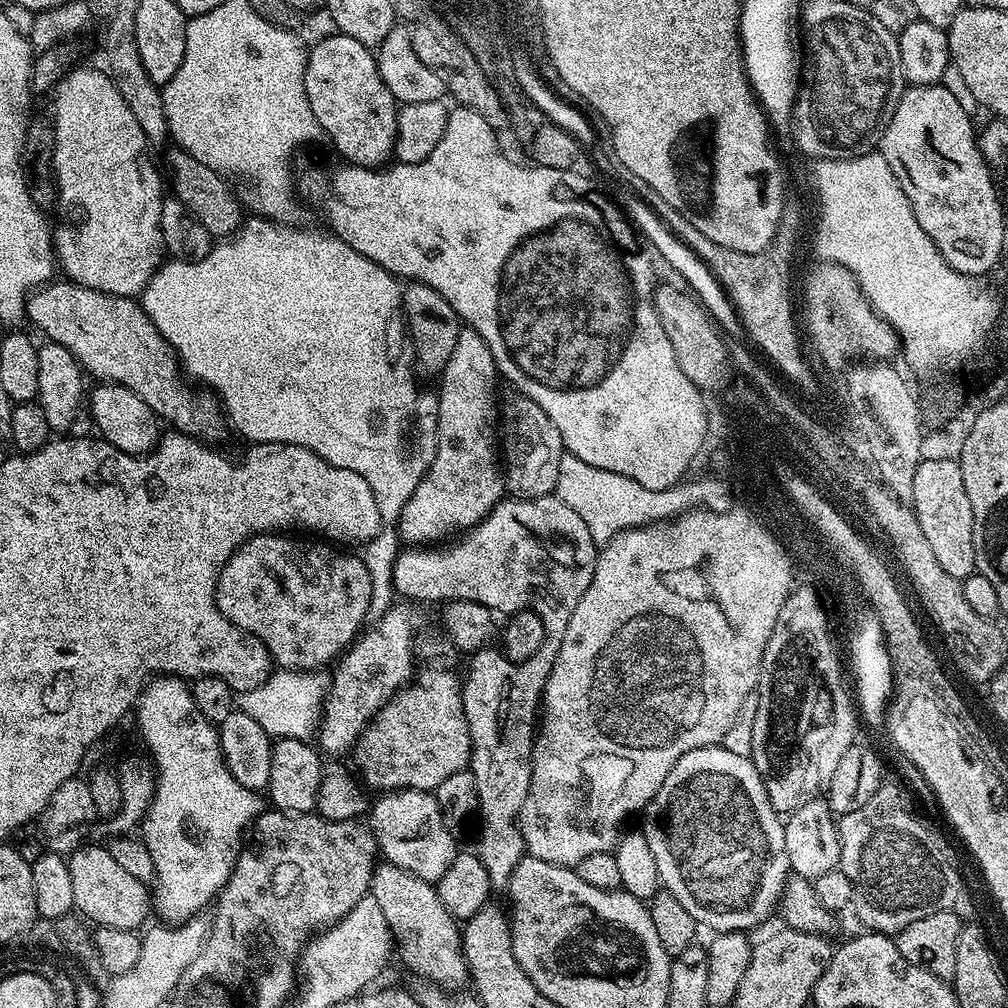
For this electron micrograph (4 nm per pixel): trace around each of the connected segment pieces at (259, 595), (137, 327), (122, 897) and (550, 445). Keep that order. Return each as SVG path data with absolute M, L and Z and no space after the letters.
M261 534L259 536L252 536L248 540L245 540L235 552L231 553L225 559L228 561L225 562L224 569L220 572L220 577L215 577L214 580L216 605L220 607L221 614L234 626L238 626L242 631L248 633L248 635L262 641L268 647L268 652L272 655L273 661L284 670L310 672L323 669L325 667L323 664L330 663L329 665L331 665L361 635L362 629L365 627L364 620L366 621L369 617L368 606L370 604L372 579L370 578L370 572L366 570L363 559L359 555L347 556L344 553L347 551L341 550L339 547L329 546L324 542L316 543L320 544L300 545L298 541L291 540L288 534Z
M49 282L29 296L27 319L33 320L51 343L66 346L89 377L121 384L138 394L157 417L165 416L173 429L189 436L212 438L208 436L226 428L219 399L211 391L201 390L182 379L175 352L133 297L106 294L71 282L56 283Z
M85 842L67 857L70 879L74 889L75 911L85 921L93 920L93 925L105 928L139 929L139 924L150 916L149 885L138 882L126 869L110 858L107 847Z
M515 390L503 393L498 404L498 436L502 441L505 491L515 500L551 495L558 480L558 467L566 449L558 426L546 418L546 410L526 394Z

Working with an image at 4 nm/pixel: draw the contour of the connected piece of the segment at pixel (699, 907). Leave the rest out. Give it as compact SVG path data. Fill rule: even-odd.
M723 746L699 748L698 750L690 750L690 754L682 754L682 758L678 758L678 762L670 770L670 774L666 774L666 782L662 782L658 794L654 794L652 803L648 805L646 812L647 815L643 817L645 820L642 831L646 842L650 842L650 851L658 861L660 883L667 891L674 894L674 898L678 898L678 902L682 902L682 906L686 906L686 910L690 910L690 914L696 919L697 925L704 927L705 924L706 927L713 928L711 931L716 934L721 932L747 933L748 928L758 927L771 912L773 915L777 911L781 889L787 884L790 875L788 859L784 853L786 850L784 826L781 813L777 812L776 807L770 802L766 786L751 759L732 754Z

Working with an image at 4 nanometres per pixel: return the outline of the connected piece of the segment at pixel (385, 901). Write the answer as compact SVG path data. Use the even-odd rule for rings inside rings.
M380 862L372 874L370 894L378 906L382 906L382 914L386 914L398 960L400 956L401 962L414 975L445 990L460 990L463 984L469 983L461 925L446 910L446 906L442 906L435 887L429 881L393 864Z

